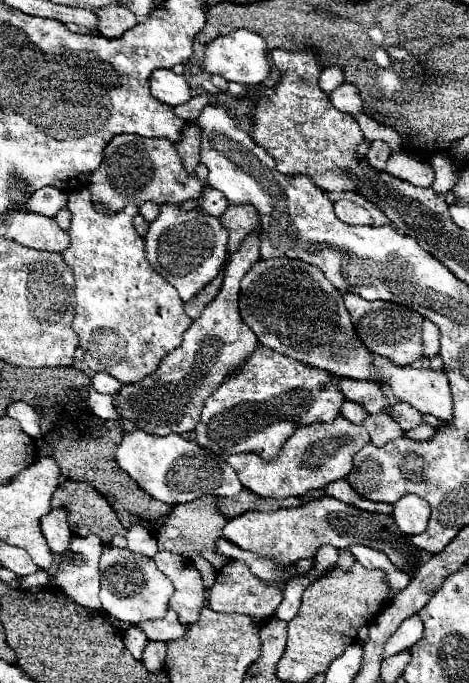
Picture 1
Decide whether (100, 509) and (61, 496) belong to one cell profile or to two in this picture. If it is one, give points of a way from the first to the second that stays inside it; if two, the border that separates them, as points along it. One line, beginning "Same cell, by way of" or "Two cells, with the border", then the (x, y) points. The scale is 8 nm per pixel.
Same cell, by way of (98, 512)

